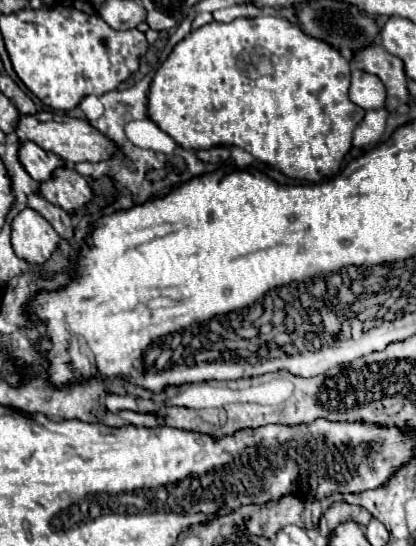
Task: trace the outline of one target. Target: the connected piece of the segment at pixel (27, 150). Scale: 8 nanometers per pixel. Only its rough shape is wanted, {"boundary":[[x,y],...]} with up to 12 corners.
{"boundary":[[32,141],[18,145],[18,159],[34,181],[64,163]]}

